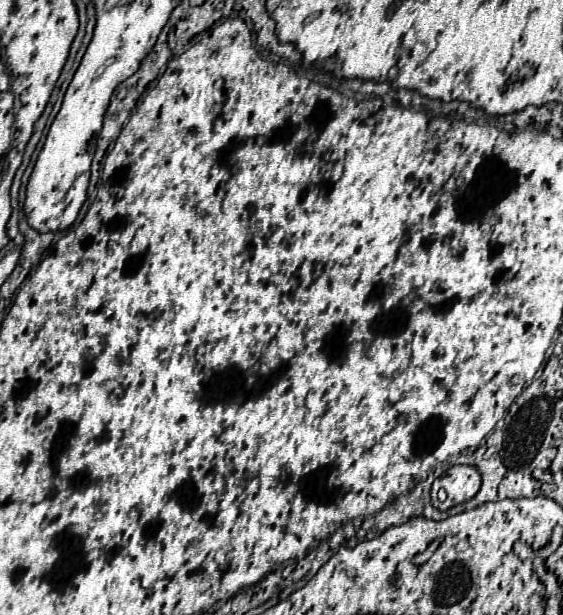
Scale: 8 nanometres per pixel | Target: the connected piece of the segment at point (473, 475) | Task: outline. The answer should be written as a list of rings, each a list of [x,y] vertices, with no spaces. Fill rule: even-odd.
[[[454,465],[450,467],[442,477],[438,477],[432,485],[432,505],[440,511],[446,511],[454,505],[460,505],[468,499],[472,499],[482,485],[480,473],[476,467],[470,465]],[[438,489],[444,489],[448,493],[448,499],[444,503],[438,501],[436,493]]]

